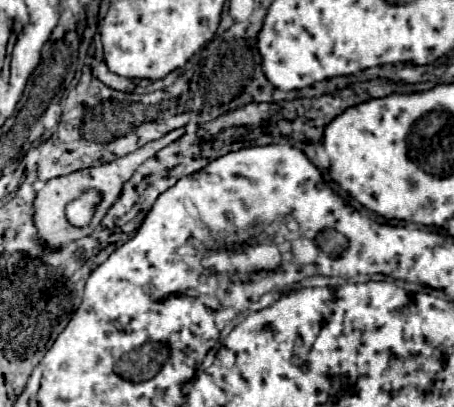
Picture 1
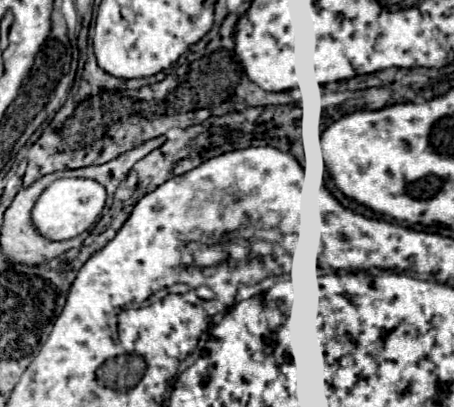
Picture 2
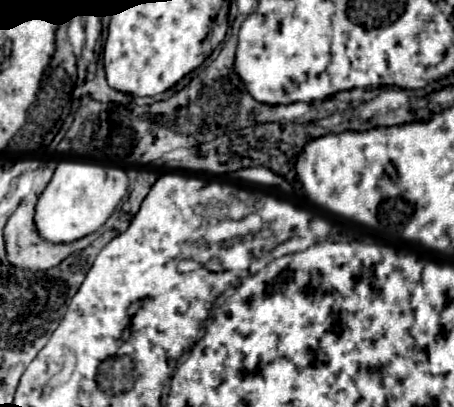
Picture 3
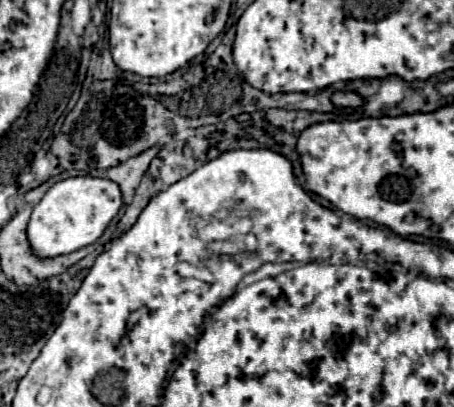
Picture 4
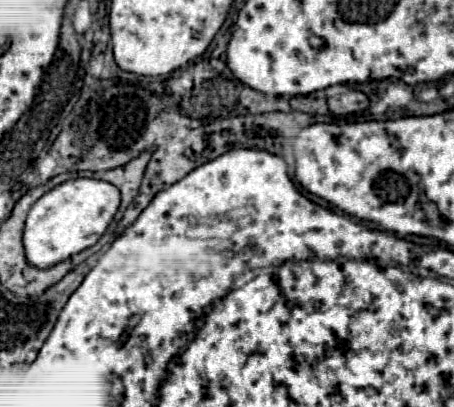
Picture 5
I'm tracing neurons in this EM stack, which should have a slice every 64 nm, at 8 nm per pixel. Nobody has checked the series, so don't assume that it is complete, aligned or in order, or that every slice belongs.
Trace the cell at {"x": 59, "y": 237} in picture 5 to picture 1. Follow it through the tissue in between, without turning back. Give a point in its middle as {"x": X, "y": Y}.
{"x": 79, "y": 213}

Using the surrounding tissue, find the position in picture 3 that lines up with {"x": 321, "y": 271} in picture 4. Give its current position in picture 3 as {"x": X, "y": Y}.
{"x": 326, "y": 246}

